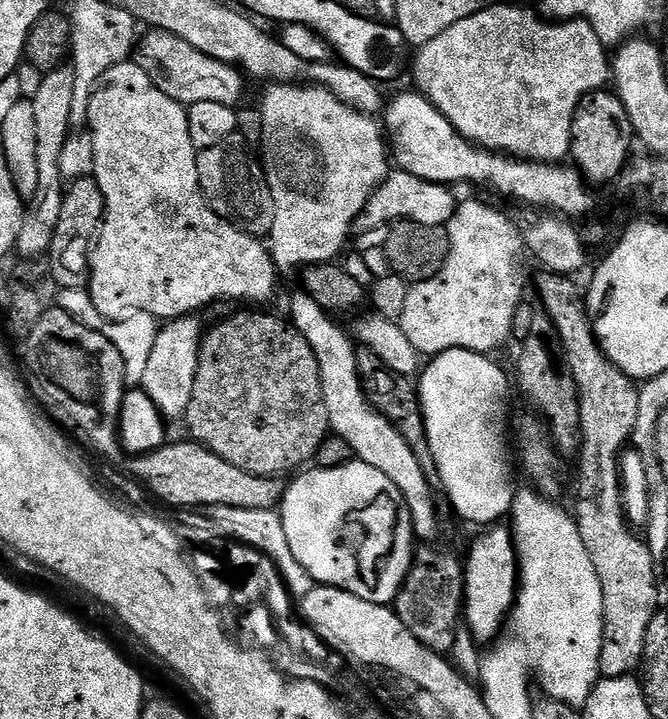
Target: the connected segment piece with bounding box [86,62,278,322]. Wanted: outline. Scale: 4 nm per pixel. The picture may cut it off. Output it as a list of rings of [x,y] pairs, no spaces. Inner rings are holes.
[[[125,62],[106,70],[106,74],[98,87],[93,91],[92,98],[88,102],[87,127],[92,134],[94,142],[94,179],[102,190],[104,199],[104,218],[98,229],[98,235],[94,240],[94,247],[90,252],[90,271],[86,285],[87,292],[92,296],[94,306],[98,314],[105,321],[119,320],[125,314],[133,312],[145,312],[155,316],[157,321],[167,322],[178,320],[181,316],[190,316],[199,313],[199,308],[212,304],[215,300],[253,300],[253,305],[264,306],[264,303],[276,292],[276,275],[278,269],[272,260],[271,251],[264,248],[255,236],[248,236],[239,232],[230,222],[226,222],[218,214],[214,214],[212,207],[206,202],[202,194],[202,186],[198,182],[198,162],[196,157],[198,150],[194,142],[190,142],[190,126],[188,125],[188,108],[185,105],[174,102],[174,98],[166,98],[158,86],[142,70],[139,63]]]

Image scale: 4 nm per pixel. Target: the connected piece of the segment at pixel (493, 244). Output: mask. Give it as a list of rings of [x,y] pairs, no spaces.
[[[468,200],[456,208],[456,213],[446,221],[450,238],[450,254],[442,270],[434,278],[409,287],[406,310],[400,319],[400,329],[414,342],[425,357],[431,358],[446,350],[461,348],[481,354],[492,354],[495,348],[509,343],[512,335],[514,310],[525,299],[524,280],[520,277],[520,251],[526,245],[521,229],[515,228],[502,213],[480,200]]]

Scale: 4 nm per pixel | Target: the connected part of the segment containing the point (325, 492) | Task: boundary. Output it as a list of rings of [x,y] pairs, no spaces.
[[[353,459],[351,464],[337,468],[313,467],[312,472],[308,471],[301,471],[297,475],[301,476],[285,487],[284,499],[278,505],[282,530],[286,530],[286,542],[290,542],[294,558],[302,562],[317,585],[329,584],[366,598],[366,602],[391,605],[414,559],[412,516],[404,496],[382,470],[374,470],[374,466],[366,466],[361,460]]]

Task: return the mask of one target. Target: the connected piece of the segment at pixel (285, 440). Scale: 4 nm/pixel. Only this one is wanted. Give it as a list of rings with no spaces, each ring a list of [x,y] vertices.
[[[264,310],[252,311],[256,312],[236,312],[233,316],[226,317],[221,324],[214,325],[209,332],[207,329],[203,333],[200,342],[200,361],[194,378],[194,394],[190,398],[186,423],[188,423],[189,430],[192,431],[191,439],[195,443],[202,445],[203,448],[208,448],[214,454],[218,454],[218,458],[222,458],[232,468],[238,469],[239,472],[249,472],[251,476],[279,477],[284,474],[280,472],[288,472],[291,468],[303,469],[307,465],[304,463],[307,460],[309,463],[315,457],[318,446],[322,446],[324,439],[330,435],[328,411],[322,394],[322,378],[318,370],[318,358],[314,358],[314,350],[310,346],[310,342],[306,342],[306,338],[302,338],[296,325],[285,317],[284,321],[280,316],[267,316]]]

